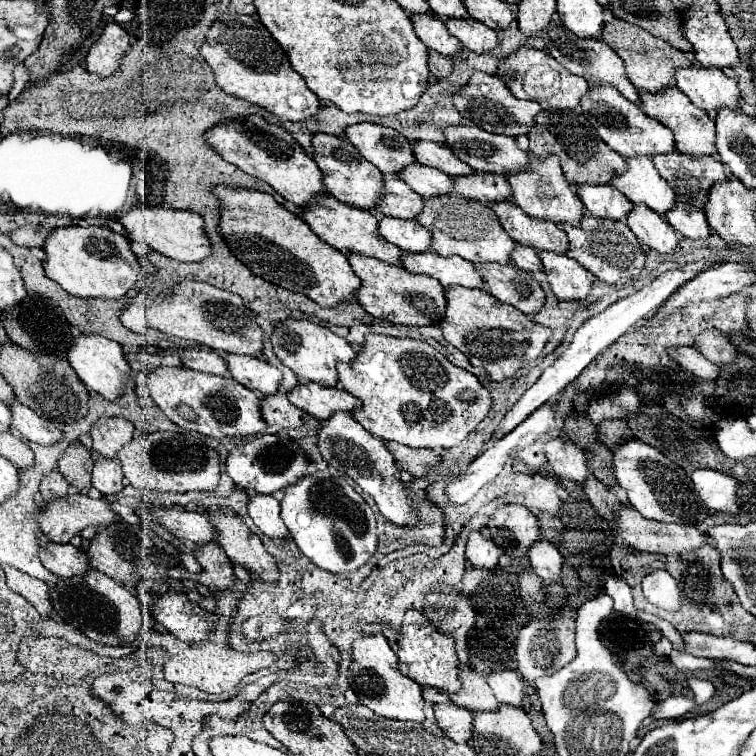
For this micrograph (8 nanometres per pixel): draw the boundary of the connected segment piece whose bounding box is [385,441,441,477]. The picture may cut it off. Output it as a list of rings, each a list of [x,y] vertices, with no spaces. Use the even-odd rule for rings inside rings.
[[[389,441],[385,445],[397,459],[399,467],[409,471],[415,477],[425,477],[433,467],[441,465],[441,457],[431,449],[413,449],[413,447],[405,447],[401,443],[389,443]]]

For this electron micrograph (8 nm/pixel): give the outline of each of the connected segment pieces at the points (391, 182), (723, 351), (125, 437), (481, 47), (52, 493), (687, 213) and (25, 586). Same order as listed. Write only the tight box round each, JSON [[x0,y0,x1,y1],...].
[[377,177,423,219],[695,331,737,365],[91,417,135,459],[445,19,499,53],[39,471,69,503],[665,205,711,239],[5,567,53,617]]

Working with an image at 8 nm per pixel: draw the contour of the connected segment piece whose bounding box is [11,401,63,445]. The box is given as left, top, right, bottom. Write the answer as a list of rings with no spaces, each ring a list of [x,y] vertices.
[[[15,401],[11,405],[11,411],[13,411],[13,429],[23,439],[35,441],[35,443],[41,443],[41,445],[55,445],[55,443],[61,441],[63,433],[51,421],[29,411],[29,407]]]

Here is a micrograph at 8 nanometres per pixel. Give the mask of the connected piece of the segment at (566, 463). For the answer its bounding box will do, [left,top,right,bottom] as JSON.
[545,439,589,485]

